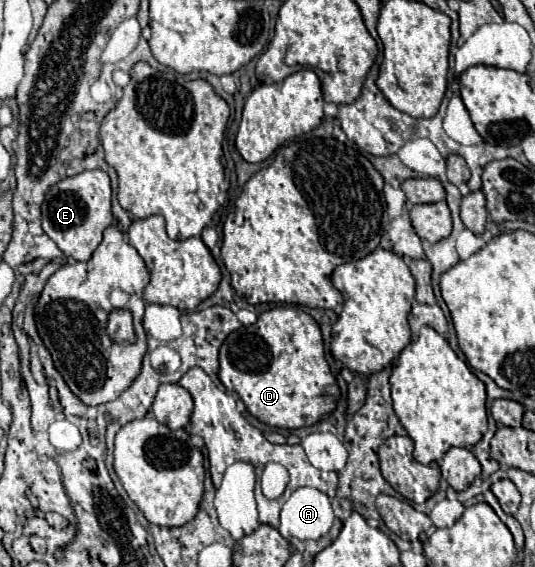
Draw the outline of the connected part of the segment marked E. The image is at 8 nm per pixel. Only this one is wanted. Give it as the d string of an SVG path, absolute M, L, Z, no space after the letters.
M83 171L53 185L43 203L43 231L57 247L75 261L89 261L103 239L103 231L113 223L111 185L105 171Z

